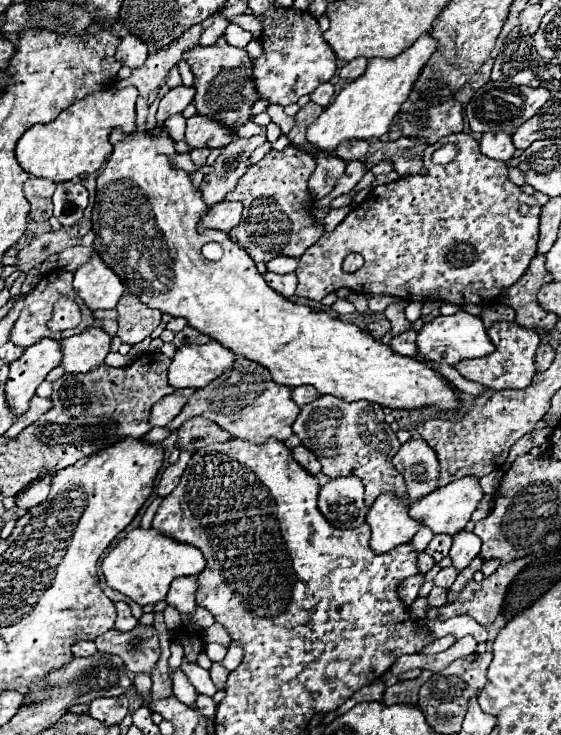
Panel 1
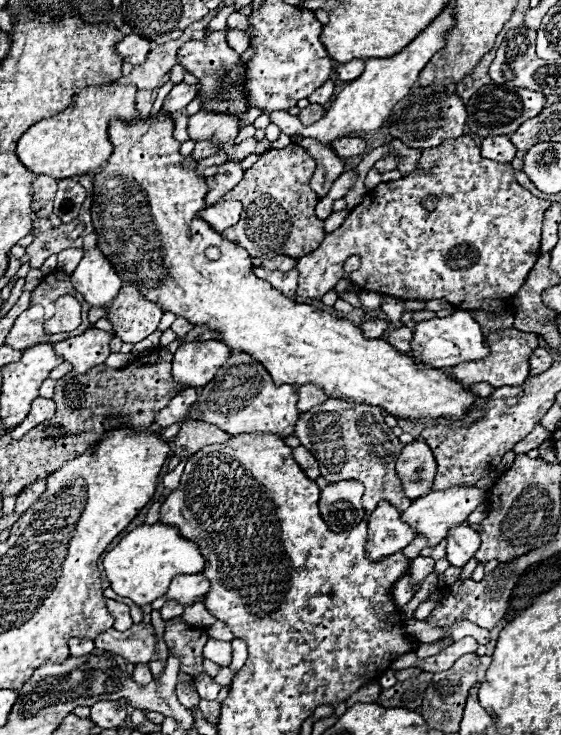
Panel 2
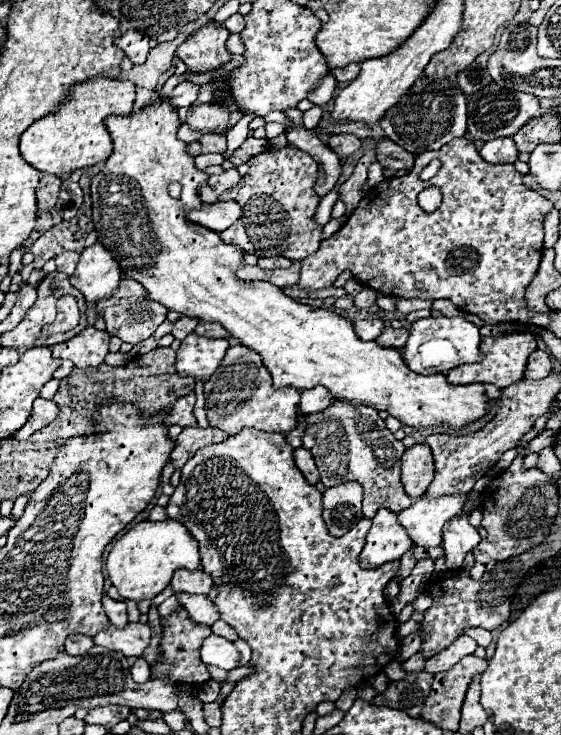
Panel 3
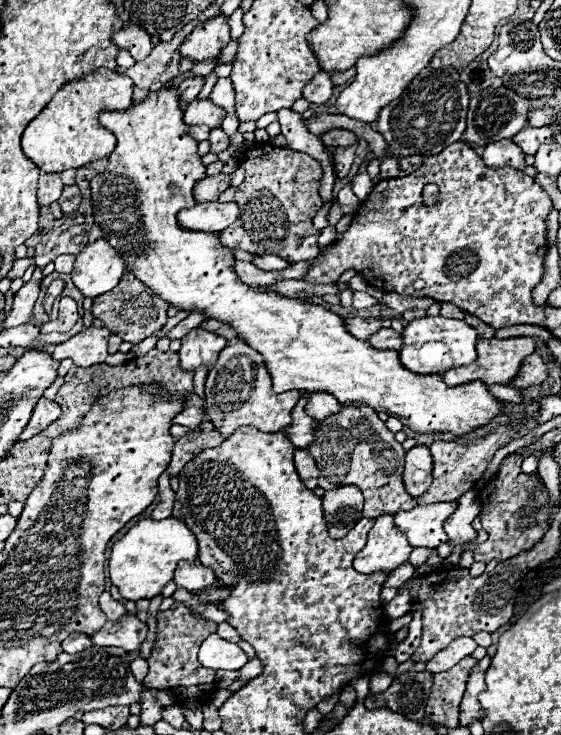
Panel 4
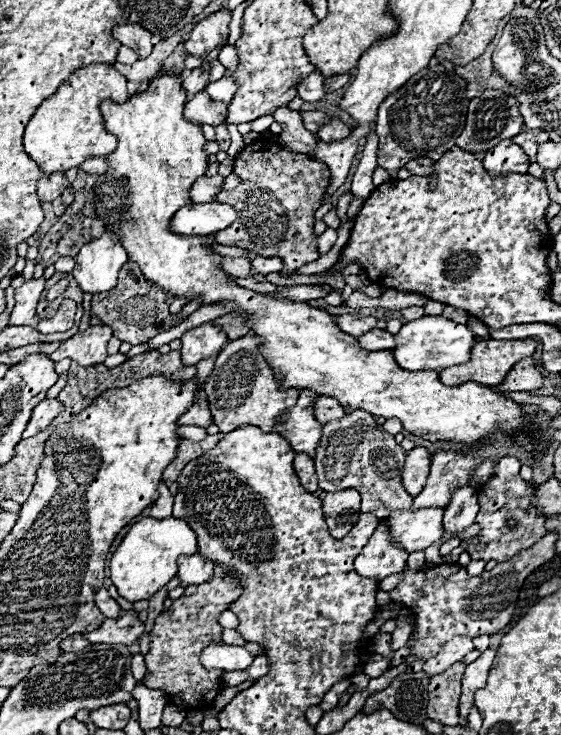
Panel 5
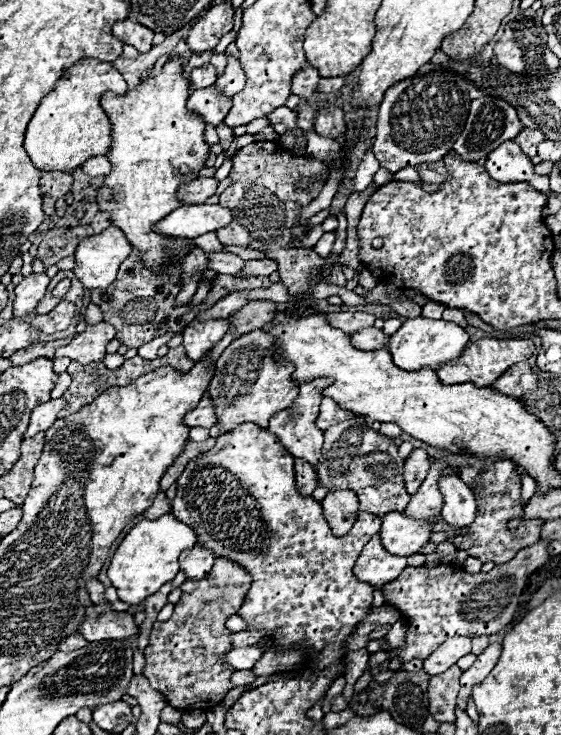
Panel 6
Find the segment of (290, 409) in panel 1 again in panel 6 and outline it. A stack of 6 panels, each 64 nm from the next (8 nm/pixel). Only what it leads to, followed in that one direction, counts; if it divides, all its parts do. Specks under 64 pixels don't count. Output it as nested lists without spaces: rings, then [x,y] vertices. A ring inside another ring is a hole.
[[[254,330],[236,338],[218,358],[216,372],[208,384],[208,394],[214,402],[218,426],[228,432],[242,422],[254,422],[268,428],[268,420],[288,408],[298,396],[298,386],[290,380],[292,364],[276,362],[272,358],[274,338],[264,330]]]

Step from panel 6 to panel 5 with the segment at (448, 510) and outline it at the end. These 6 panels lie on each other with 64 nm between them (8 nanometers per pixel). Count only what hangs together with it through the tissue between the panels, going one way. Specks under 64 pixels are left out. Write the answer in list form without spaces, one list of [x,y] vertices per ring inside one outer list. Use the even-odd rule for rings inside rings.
[[[462,486],[460,490],[454,490],[448,510],[444,514],[444,530],[456,534],[470,528],[474,524],[478,510],[480,506],[476,498],[476,488]]]

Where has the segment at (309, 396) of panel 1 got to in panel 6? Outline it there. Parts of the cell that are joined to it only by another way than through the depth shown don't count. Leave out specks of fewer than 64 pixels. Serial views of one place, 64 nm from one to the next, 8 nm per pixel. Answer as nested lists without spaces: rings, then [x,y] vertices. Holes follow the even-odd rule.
[[[322,398],[316,426],[318,426],[320,430],[326,430],[326,428],[332,426],[334,422],[344,422],[344,420],[348,420],[348,418],[352,418],[352,416],[356,416],[356,414],[352,414],[352,412],[348,412],[348,410],[342,410],[332,398]]]

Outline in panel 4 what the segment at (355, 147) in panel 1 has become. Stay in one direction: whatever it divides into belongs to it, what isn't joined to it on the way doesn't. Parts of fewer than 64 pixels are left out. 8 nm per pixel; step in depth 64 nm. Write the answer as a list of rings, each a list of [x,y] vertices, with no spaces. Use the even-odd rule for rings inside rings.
[[[330,130],[322,134],[322,142],[330,148],[348,148],[348,146],[354,146],[358,138],[350,130]]]

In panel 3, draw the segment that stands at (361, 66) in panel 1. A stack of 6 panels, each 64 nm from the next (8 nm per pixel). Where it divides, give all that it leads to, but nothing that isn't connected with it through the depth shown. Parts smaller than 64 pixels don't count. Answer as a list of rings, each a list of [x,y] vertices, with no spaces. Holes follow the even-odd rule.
[[[352,62],[352,64],[344,66],[344,68],[334,68],[334,70],[332,70],[332,76],[334,76],[338,82],[350,82],[350,80],[354,80],[358,74],[360,74],[360,62]]]

